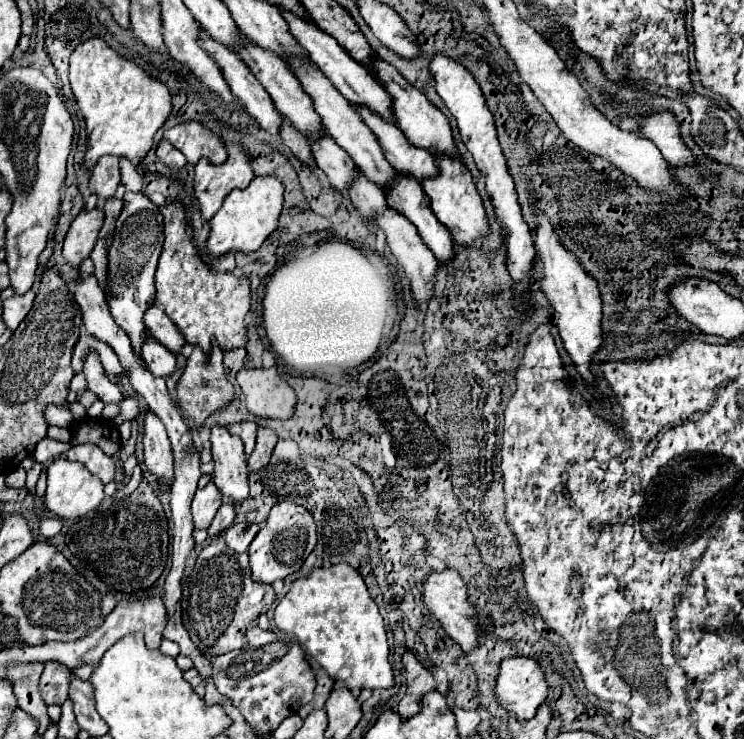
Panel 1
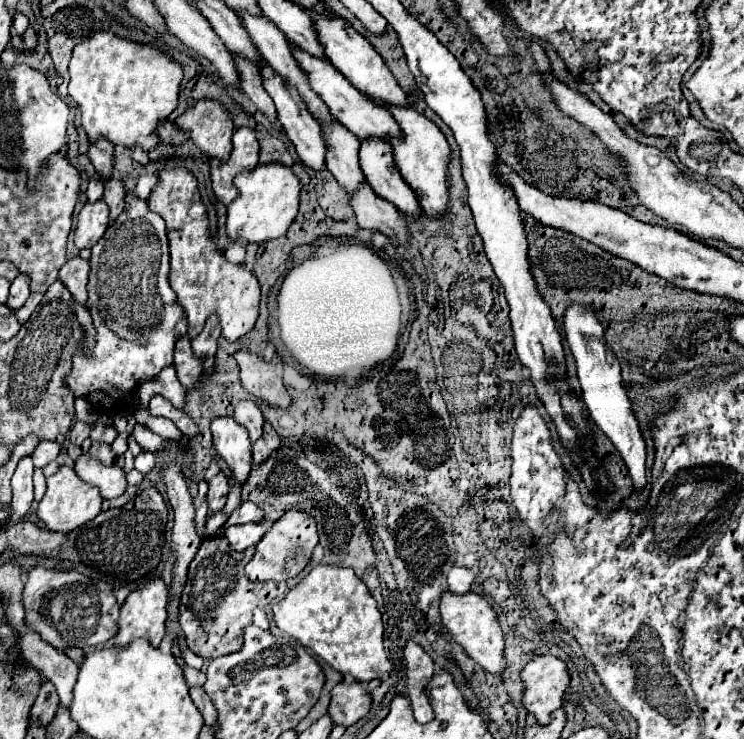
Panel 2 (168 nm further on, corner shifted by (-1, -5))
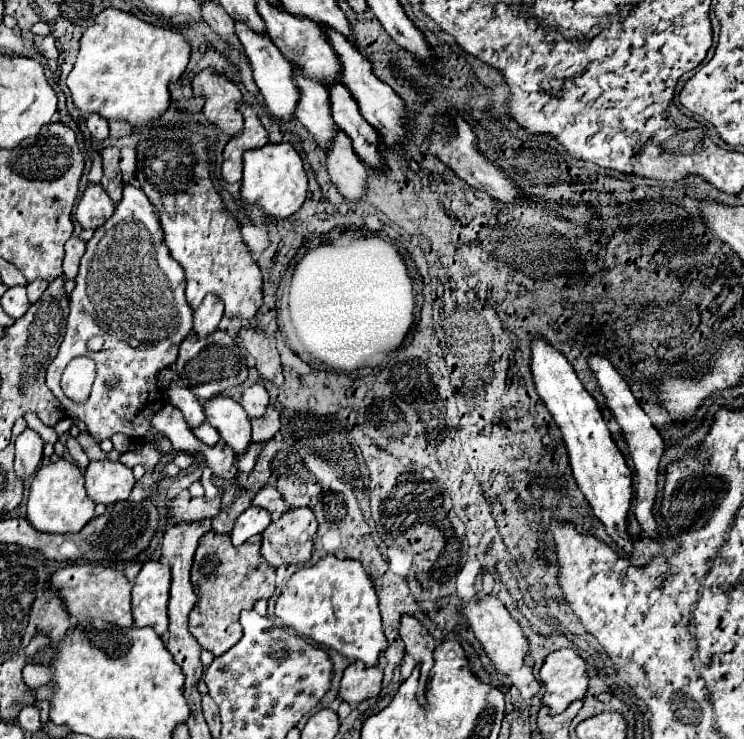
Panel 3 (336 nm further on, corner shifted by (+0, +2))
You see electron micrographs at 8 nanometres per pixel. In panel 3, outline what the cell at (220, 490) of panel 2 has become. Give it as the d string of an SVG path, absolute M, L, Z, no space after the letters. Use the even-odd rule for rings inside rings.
M222 440L216 446L212 446L212 448L202 442L198 452L204 454L204 460L206 460L208 468L216 476L220 476L220 478L234 478L236 476L236 472L238 472L238 468L236 468L236 454Z

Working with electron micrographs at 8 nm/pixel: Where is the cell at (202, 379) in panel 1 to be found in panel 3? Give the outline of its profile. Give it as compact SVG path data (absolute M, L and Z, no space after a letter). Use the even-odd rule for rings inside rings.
M208 294L200 308L194 310L194 332L198 336L208 336L214 332L224 316L224 304L216 294Z

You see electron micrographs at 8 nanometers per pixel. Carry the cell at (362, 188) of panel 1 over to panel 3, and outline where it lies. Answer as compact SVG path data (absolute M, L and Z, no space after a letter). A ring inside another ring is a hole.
M294 68L294 80L300 90L300 100L296 106L296 120L300 120L316 138L316 142L326 148L334 138L338 126L330 118L330 96L318 80L304 78L298 68Z

